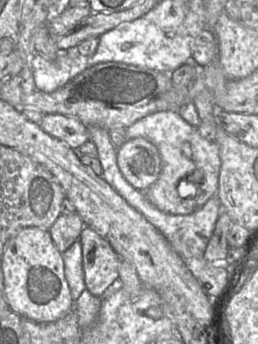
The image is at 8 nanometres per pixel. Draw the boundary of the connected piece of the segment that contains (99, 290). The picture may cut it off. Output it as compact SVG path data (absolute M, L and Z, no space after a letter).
M84 226L79 240L86 290L102 298L112 284L119 280L122 259L106 239L88 226Z

